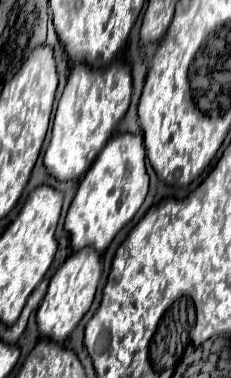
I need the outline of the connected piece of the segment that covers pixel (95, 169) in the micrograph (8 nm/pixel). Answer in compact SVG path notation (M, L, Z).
M116 134L108 140L104 150L98 154L86 176L82 178L78 192L68 208L64 228L70 234L70 246L74 250L92 246L98 254L104 254L112 238L120 228L134 218L148 192L146 154L140 134Z

